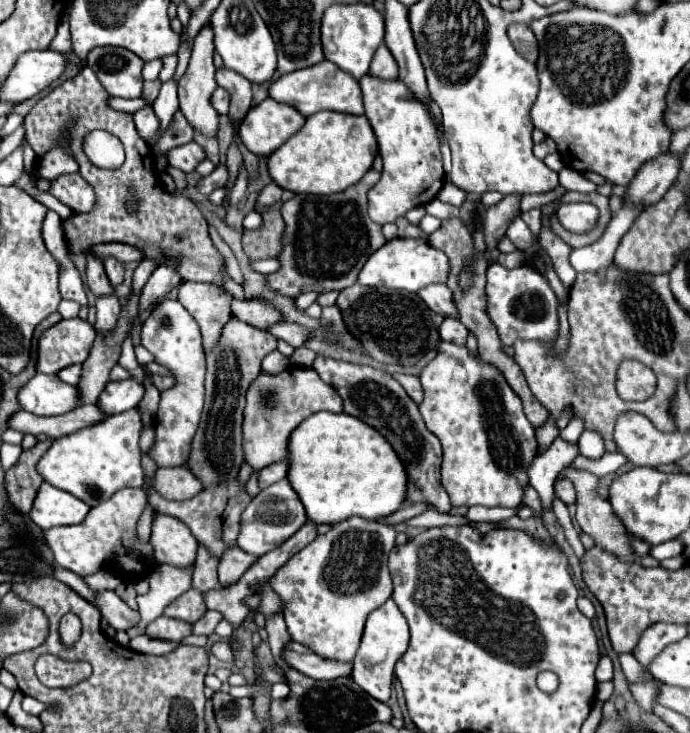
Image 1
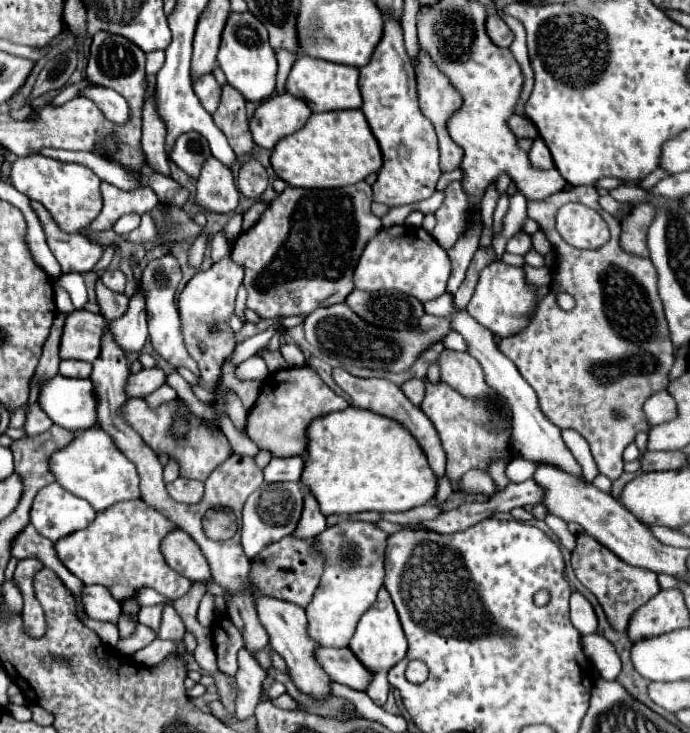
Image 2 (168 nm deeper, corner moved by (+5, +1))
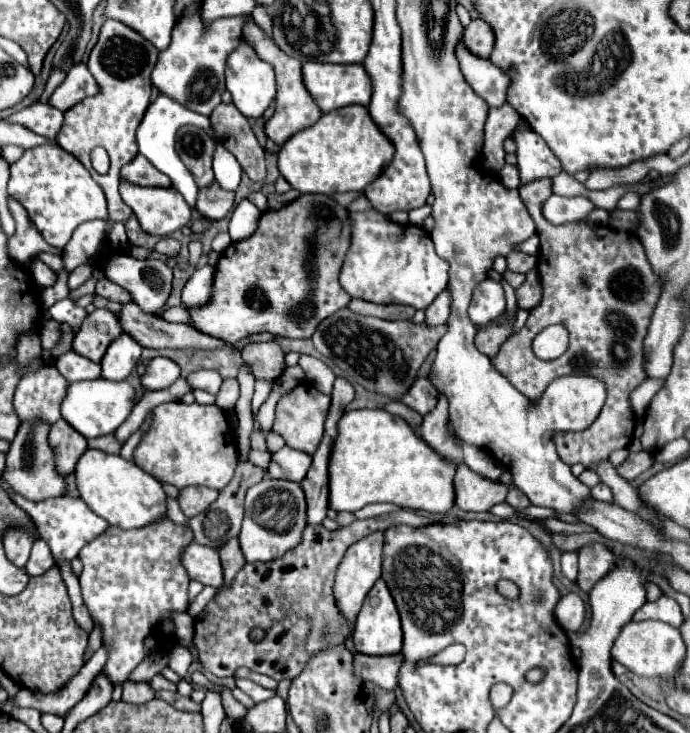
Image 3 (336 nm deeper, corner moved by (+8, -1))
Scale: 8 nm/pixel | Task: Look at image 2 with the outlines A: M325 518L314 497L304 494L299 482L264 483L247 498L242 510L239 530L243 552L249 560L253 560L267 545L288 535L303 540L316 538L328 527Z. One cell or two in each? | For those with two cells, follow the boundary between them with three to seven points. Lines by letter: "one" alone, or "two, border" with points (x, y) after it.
A: two, border (304, 494), (303, 507), (292, 534)

